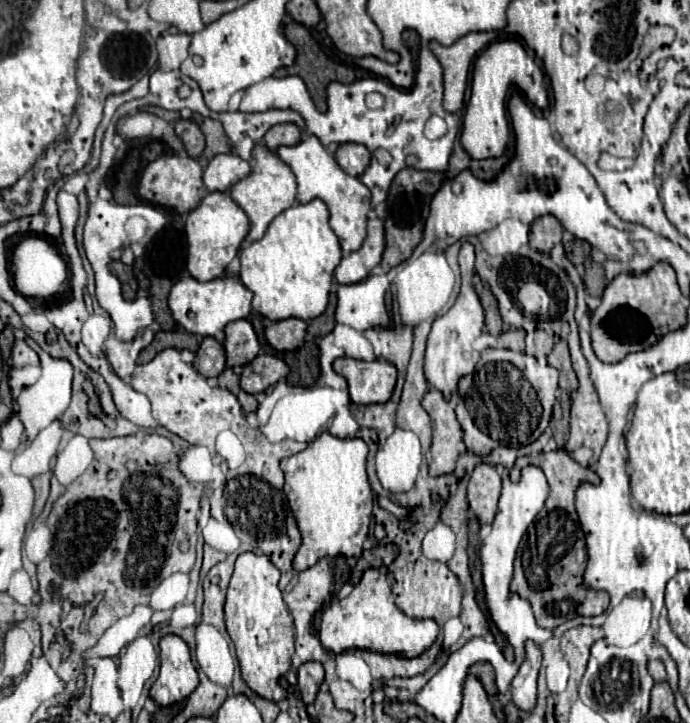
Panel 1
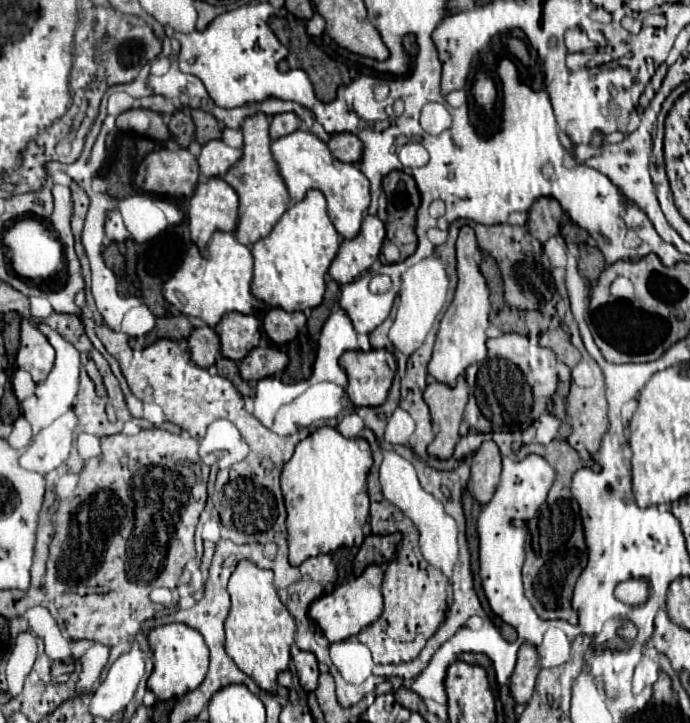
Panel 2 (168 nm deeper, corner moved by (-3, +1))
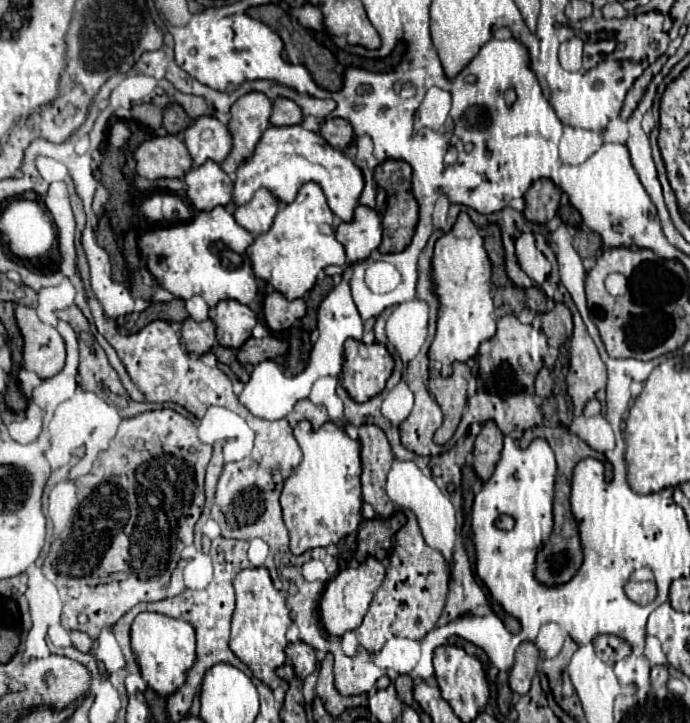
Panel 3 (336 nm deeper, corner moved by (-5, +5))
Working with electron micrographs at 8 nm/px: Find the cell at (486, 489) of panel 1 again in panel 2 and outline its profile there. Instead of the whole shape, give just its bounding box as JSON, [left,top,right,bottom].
[471,440,501,504]

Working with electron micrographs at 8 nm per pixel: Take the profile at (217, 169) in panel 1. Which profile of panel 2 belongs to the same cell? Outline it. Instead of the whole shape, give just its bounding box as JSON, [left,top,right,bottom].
[199,140,243,178]

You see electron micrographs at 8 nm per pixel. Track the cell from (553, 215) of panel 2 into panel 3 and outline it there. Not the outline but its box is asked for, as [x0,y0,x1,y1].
[525,178,561,224]

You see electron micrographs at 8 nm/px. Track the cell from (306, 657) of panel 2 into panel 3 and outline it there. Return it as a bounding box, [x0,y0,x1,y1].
[285,642,317,680]

